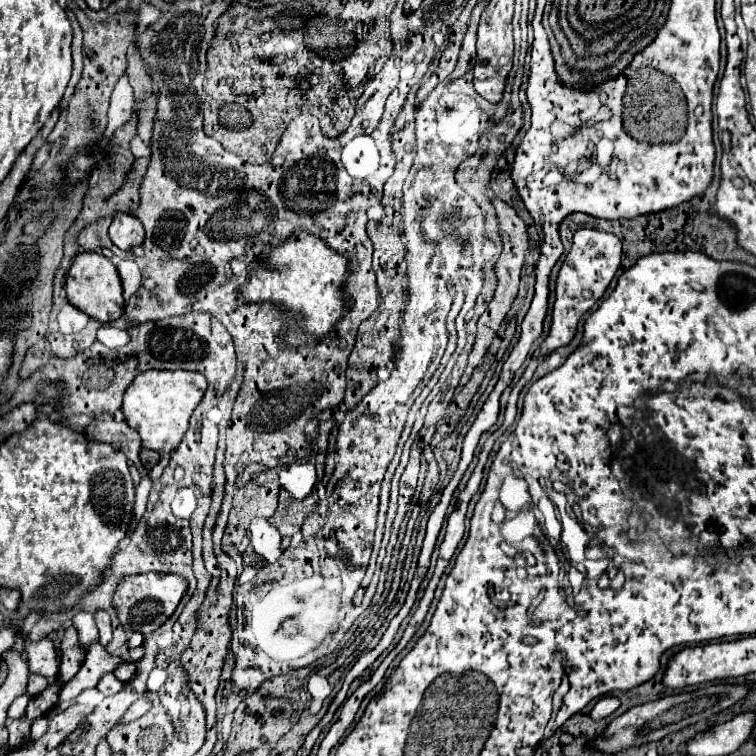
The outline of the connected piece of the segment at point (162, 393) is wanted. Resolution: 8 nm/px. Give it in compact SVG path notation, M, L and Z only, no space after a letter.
M150 370L136 376L136 380L128 386L122 402L124 416L128 420L128 426L138 430L142 438L142 446L156 450L162 454L160 462L164 468L170 462L170 454L180 446L190 416L194 408L200 404L204 392L206 392L206 378L200 372L188 372L188 370Z

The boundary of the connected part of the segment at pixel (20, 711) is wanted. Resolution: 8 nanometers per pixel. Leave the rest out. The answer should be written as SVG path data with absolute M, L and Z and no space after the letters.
M16 698L16 700L10 704L10 708L8 708L8 716L10 716L10 718L20 718L20 716L24 716L24 710L26 710L28 700L30 700L30 698Z

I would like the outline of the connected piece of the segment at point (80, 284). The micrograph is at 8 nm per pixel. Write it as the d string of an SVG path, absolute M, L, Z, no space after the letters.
M84 252L74 258L74 264L70 266L66 274L66 296L68 302L74 304L78 310L88 314L90 318L106 324L112 320L118 320L124 314L124 296L122 296L122 282L120 276L110 262L110 258L96 254L96 252Z

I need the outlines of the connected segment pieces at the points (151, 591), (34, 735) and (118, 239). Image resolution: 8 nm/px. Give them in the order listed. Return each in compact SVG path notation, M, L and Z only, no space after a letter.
M146 572L138 576L124 578L114 594L114 606L118 612L118 618L128 634L140 632L140 634L152 634L158 630L176 610L182 596L188 590L188 582L176 574L160 574L160 572Z
M41 716L34 720L34 726L31 728L30 738L32 740L39 739L47 730L49 720L47 716Z
M118 212L110 226L110 240L124 252L130 252L134 246L144 244L144 226L132 214Z

